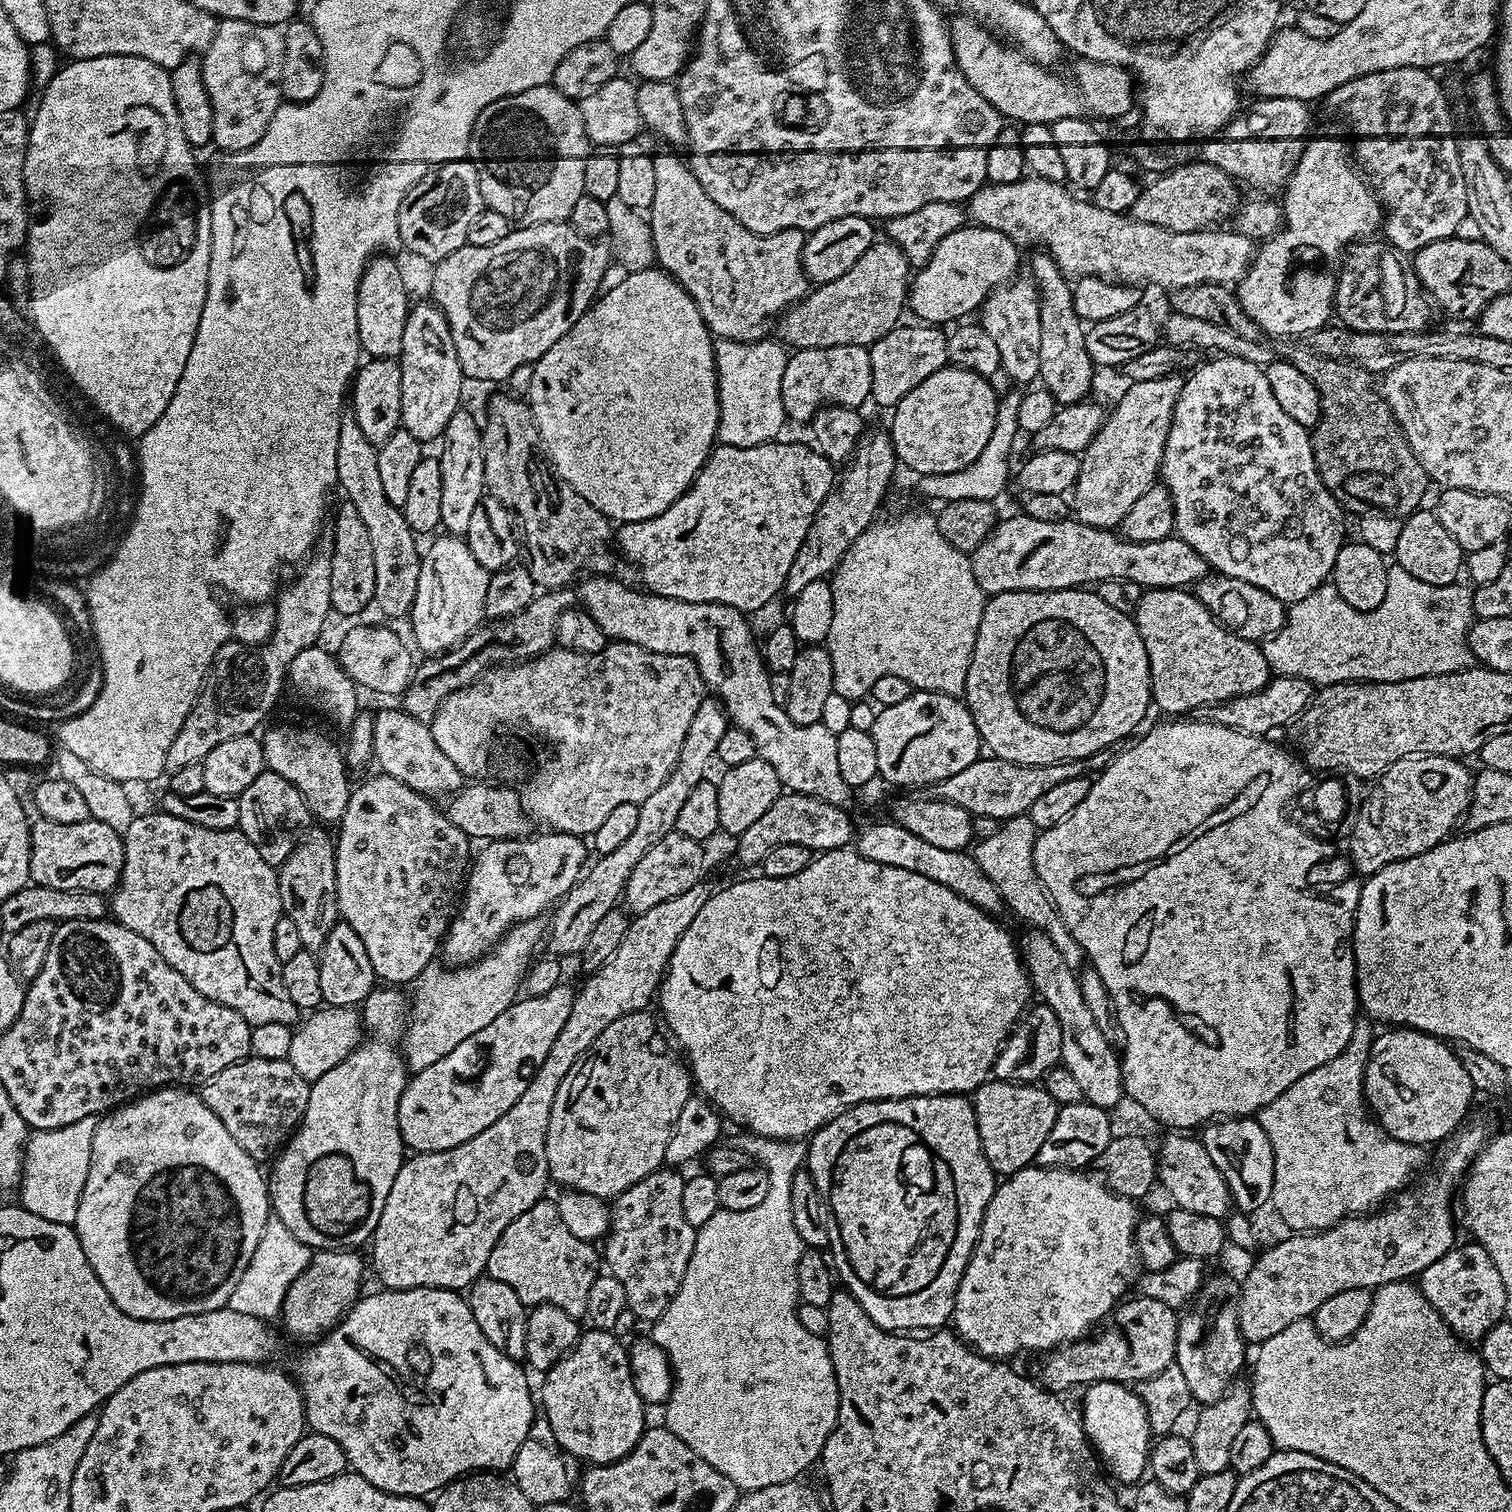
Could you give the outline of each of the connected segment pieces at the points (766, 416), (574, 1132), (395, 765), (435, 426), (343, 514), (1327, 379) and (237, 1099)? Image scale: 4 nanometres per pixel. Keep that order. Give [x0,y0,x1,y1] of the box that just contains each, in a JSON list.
[[716,338,790,448],[546,1010,694,1198],[373,707,466,798],[398,303,466,442],[330,502,375,616],[1279,342,1430,518],[198,1056,310,1162]]

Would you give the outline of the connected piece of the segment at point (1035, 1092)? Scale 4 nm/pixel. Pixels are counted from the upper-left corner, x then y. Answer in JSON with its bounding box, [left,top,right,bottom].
[974,1078,1058,1178]

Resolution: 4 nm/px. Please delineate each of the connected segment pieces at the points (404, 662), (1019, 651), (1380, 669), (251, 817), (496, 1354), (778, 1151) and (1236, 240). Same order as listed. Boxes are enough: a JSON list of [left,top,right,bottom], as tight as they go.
[[338,624,414,698],[963,588,1152,764],[1263,566,1474,686],[238,770,310,866],[298,1288,538,1498],[650,1134,840,1492],[966,178,1254,290]]

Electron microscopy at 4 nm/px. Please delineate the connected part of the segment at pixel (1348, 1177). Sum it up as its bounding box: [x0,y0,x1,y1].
[1258,1019,1421,1234]

